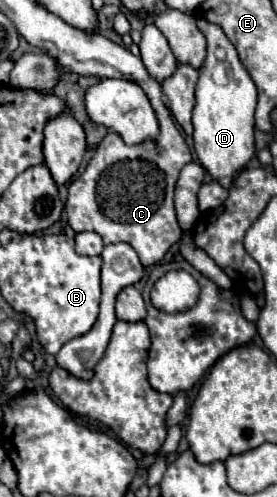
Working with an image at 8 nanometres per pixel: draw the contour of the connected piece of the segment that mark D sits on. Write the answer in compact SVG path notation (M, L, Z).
M198 17L198 29L208 39L208 55L204 65L200 67L200 79L196 85L196 107L192 115L194 123L194 151L200 159L200 165L218 181L224 189L230 189L236 181L236 175L248 165L254 157L254 109L256 109L256 87L240 63L240 57L224 31L204 19Z

